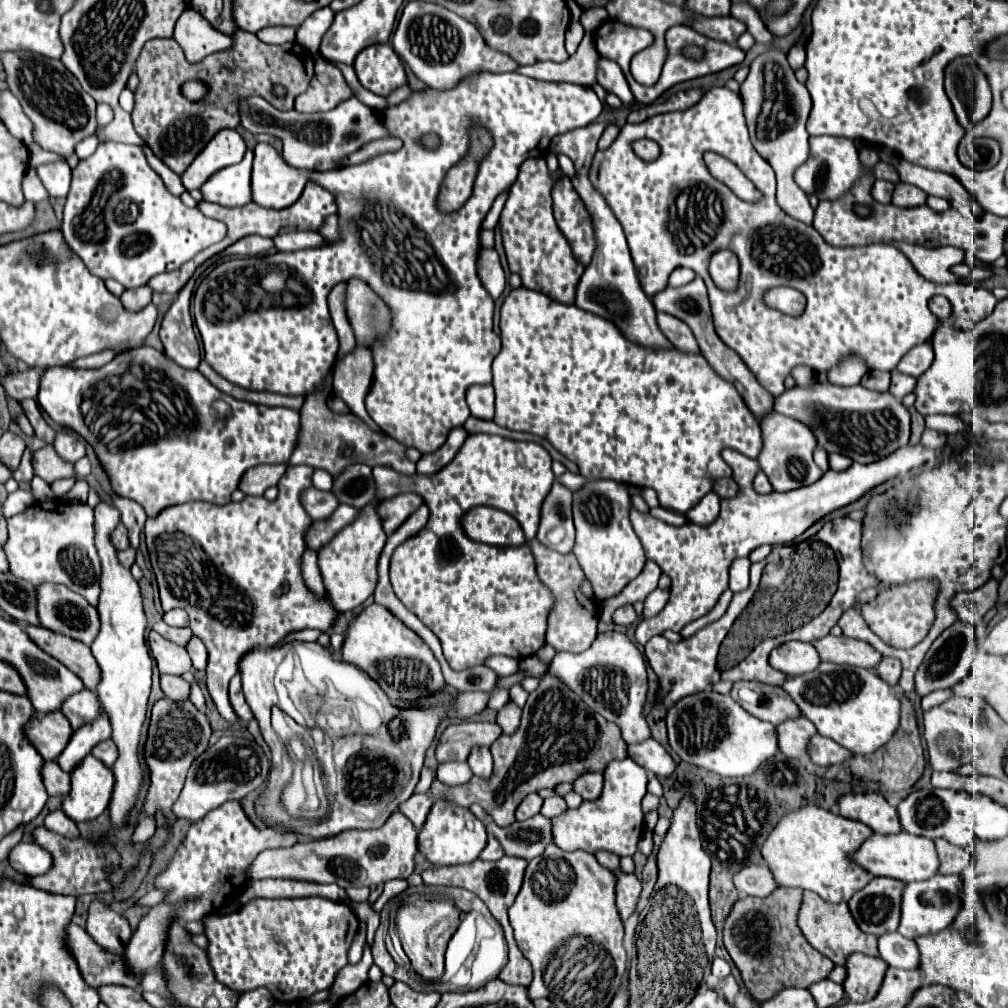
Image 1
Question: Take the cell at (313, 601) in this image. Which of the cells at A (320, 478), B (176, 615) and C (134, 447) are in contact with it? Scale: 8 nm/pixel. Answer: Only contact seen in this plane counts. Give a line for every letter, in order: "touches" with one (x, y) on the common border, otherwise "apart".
A: touches (311, 478)
B: touches (181, 609)
C: touches (189, 501)

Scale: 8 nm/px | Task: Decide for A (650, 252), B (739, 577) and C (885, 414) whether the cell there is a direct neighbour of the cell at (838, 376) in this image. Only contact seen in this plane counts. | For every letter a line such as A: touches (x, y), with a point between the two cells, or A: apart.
A: touches (849, 358)
B: apart
C: touches (843, 386)

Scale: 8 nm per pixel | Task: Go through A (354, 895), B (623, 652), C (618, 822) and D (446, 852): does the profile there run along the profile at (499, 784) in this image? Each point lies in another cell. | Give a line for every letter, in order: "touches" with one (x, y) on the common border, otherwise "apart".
A: apart
B: touches (589, 706)
C: touches (612, 761)
D: touches (452, 802)

